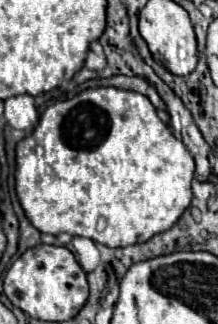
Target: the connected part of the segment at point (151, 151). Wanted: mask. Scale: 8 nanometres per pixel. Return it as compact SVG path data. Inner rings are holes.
M88 88L88 90L76 94L70 100L50 104L44 110L38 124L40 124L40 134L38 134L38 126L36 126L34 132L30 136L26 136L24 140L20 140L18 146L16 146L16 194L18 194L18 200L20 200L20 204L26 212L28 220L40 232L44 232L44 234L68 232L72 236L94 238L94 242L100 242L100 244L106 244L106 246L112 246L112 248L120 248L120 246L146 242L154 234L172 228L174 222L188 208L188 204L192 200L190 184L192 184L192 178L194 178L194 158L190 156L190 152L182 144L182 140L176 140L174 134L170 132L170 128L158 118L156 108L152 106L152 102L144 94L128 92L128 90L120 90L120 88Z

